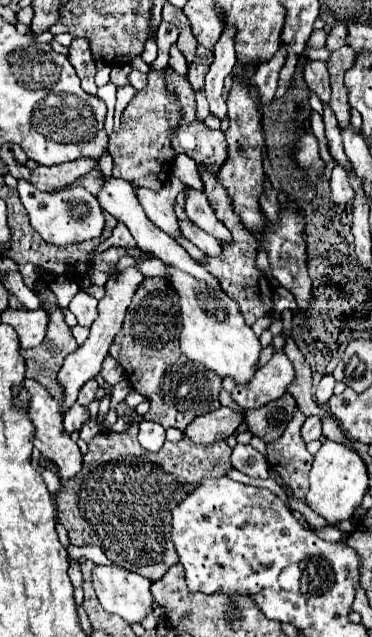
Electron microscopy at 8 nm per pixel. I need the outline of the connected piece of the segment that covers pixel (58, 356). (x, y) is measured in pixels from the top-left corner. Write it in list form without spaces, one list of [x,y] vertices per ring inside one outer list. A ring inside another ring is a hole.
[[[41,289],[41,305],[43,309],[49,311],[49,327],[47,327],[47,335],[45,335],[45,341],[39,345],[39,347],[33,347],[33,349],[21,349],[21,355],[25,357],[25,363],[27,363],[27,379],[35,379],[37,383],[41,383],[49,395],[59,403],[63,405],[63,387],[59,385],[57,381],[57,373],[65,361],[65,357],[73,351],[77,351],[77,341],[73,339],[71,335],[71,329],[67,327],[65,319],[63,319],[63,313],[57,305],[57,299],[53,297],[53,293],[49,289]]]

